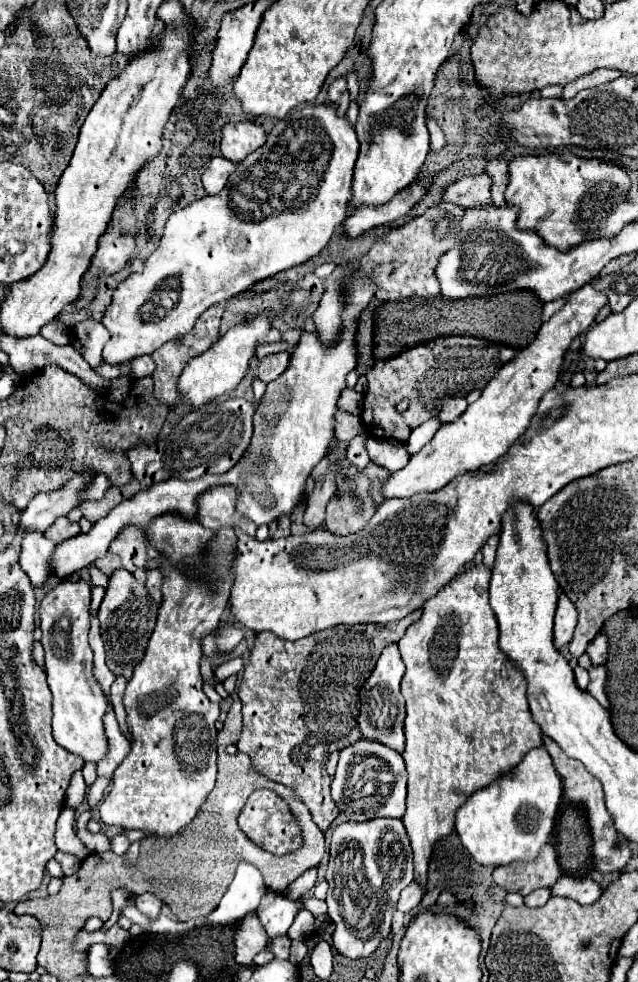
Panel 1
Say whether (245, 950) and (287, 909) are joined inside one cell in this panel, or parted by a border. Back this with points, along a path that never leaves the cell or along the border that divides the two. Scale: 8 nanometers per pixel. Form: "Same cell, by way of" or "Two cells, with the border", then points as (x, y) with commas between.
Two cells, with the border (256, 911), (258, 918), (260, 919), (261, 925), (266, 929), (267, 935), (269, 937)

